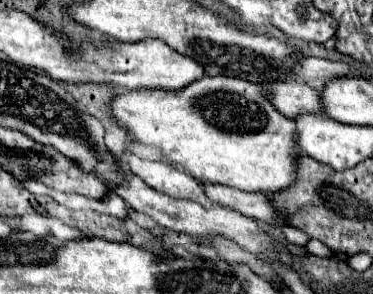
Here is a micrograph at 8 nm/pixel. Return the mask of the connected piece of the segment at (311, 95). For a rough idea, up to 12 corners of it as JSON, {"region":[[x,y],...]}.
{"region":[[277,80],[265,98],[285,118],[321,112],[317,90]]}

